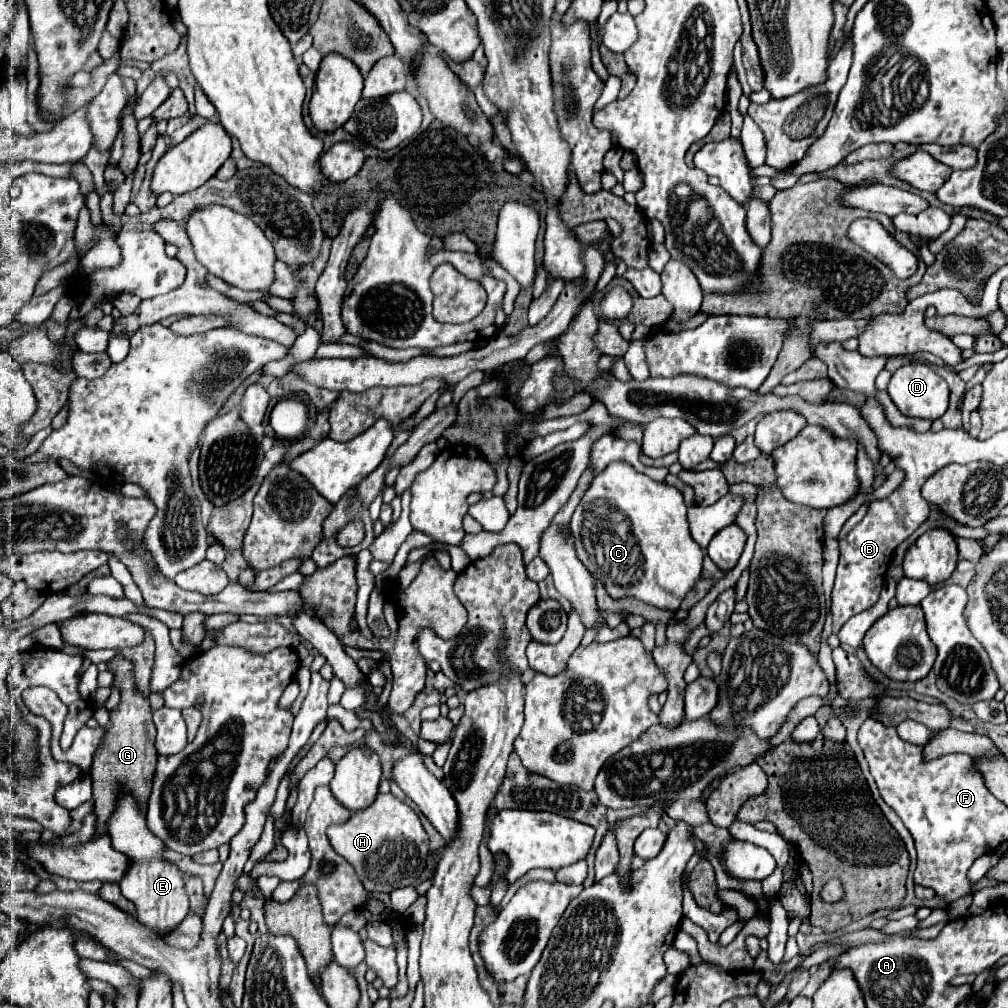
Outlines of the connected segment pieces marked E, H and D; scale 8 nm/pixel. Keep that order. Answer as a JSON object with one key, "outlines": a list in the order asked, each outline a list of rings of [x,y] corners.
{"outlines":[[[[121,793],[121,799],[117,799],[115,809],[117,811],[113,811],[105,823],[105,831],[111,837],[113,849],[129,859],[129,869],[119,881],[121,893],[123,897],[135,903],[139,923],[143,923],[157,935],[173,931],[173,927],[177,927],[181,919],[185,919],[185,915],[189,913],[189,897],[185,891],[183,875],[177,865],[163,857],[165,845],[149,831],[145,813],[141,813],[133,795]]],[[[379,793],[373,805],[353,813],[345,823],[331,825],[327,837],[333,849],[345,857],[367,891],[387,891],[415,885],[427,865],[429,839],[417,813],[391,793]]],[[[909,363],[899,367],[889,381],[889,395],[891,401],[897,405],[897,409],[905,415],[905,417],[917,417],[917,419],[939,419],[945,411],[947,411],[947,403],[949,403],[949,387],[947,383],[925,363]]]]}

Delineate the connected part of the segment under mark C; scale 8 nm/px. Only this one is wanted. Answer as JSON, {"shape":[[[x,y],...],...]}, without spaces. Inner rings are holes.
{"shape":[[[613,461],[593,479],[585,491],[581,503],[571,517],[571,533],[575,537],[575,551],[587,571],[603,583],[607,593],[615,599],[635,597],[647,605],[659,609],[677,611],[681,599],[697,583],[703,571],[703,551],[697,547],[689,533],[687,507],[683,495],[665,481],[653,481],[651,477],[637,473],[625,461]]]}

